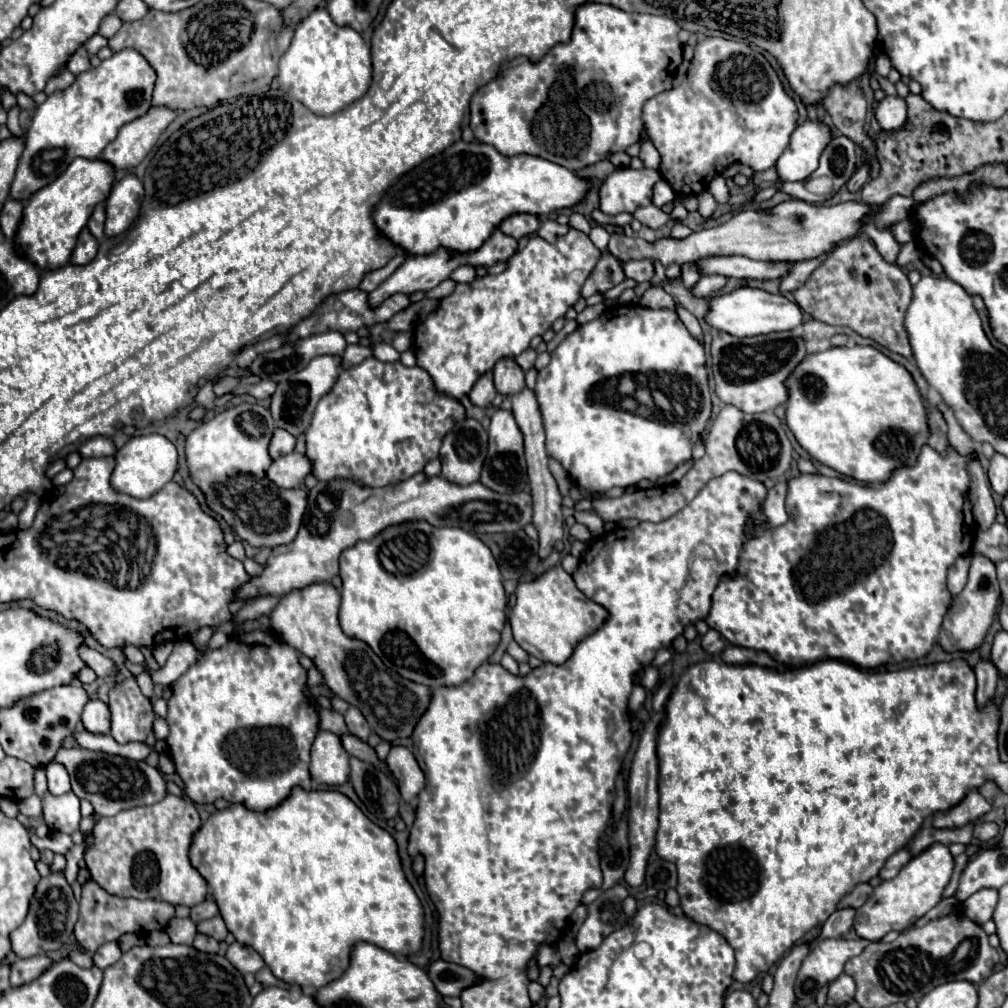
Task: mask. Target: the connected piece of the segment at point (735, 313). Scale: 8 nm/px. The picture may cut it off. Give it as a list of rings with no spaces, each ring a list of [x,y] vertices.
[[[744,286],[730,294],[712,298],[706,320],[712,328],[728,332],[732,336],[758,336],[758,334],[768,334],[768,332],[794,330],[796,326],[804,322],[804,312],[794,300],[788,300],[782,294],[770,294],[758,288]]]

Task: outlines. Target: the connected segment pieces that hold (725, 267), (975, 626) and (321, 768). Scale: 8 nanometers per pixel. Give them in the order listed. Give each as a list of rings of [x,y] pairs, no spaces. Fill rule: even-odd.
[[[712,256],[698,262],[702,274],[722,274],[744,280],[774,280],[790,272],[788,262],[762,262],[746,256]]]
[[[972,556],[970,576],[964,590],[952,600],[952,606],[946,612],[942,632],[940,632],[940,646],[944,652],[974,652],[984,644],[984,638],[996,618],[996,608],[1000,604],[1000,586],[996,580],[994,564],[984,556]]]
[[[320,730],[312,742],[310,774],[316,782],[326,786],[340,786],[348,780],[348,754],[340,738],[332,732]]]

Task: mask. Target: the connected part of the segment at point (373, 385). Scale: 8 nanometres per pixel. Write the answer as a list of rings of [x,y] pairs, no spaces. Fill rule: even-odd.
[[[368,358],[358,366],[342,370],[332,392],[318,402],[314,418],[306,430],[306,458],[312,462],[312,474],[320,482],[352,480],[368,488],[392,486],[422,472],[426,462],[438,458],[442,438],[462,418],[462,404],[448,396],[440,396],[422,368],[408,368],[402,362],[388,364],[378,358]]]

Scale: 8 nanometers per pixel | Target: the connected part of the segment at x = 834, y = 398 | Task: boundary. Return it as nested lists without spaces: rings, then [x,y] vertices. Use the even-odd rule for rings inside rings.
[[[844,346],[808,354],[804,364],[800,364],[800,368],[796,368],[788,378],[788,388],[790,398],[786,402],[786,424],[798,444],[820,464],[860,482],[886,482],[900,466],[914,466],[922,446],[930,438],[924,398],[918,392],[912,374],[872,346]]]

